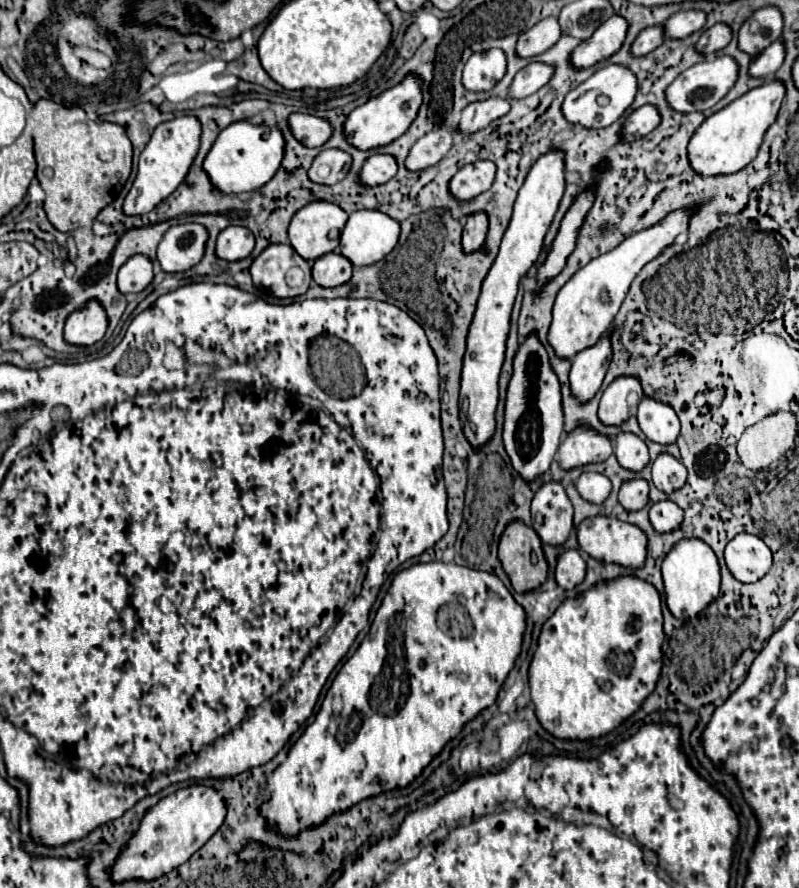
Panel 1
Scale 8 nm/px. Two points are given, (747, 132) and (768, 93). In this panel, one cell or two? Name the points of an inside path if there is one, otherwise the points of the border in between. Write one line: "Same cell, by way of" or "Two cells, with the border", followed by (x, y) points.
Same cell, by way of (753, 113)

